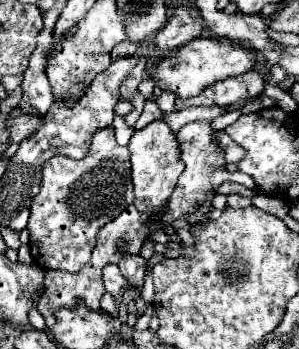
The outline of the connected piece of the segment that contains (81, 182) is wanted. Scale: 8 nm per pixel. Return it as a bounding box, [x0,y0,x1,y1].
[28,129,134,273]

